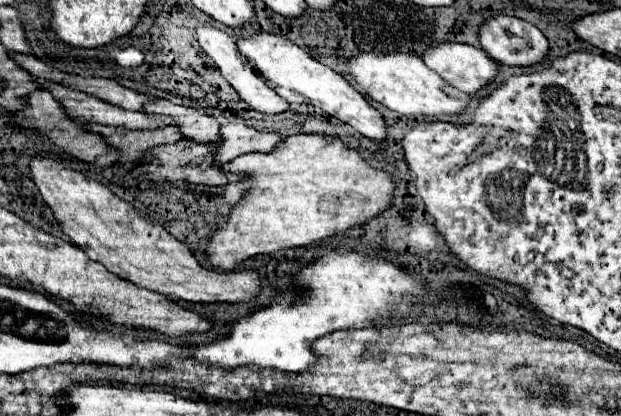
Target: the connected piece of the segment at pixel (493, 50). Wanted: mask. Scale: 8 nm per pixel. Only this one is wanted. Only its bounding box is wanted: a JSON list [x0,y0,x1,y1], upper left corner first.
[480,16,550,66]

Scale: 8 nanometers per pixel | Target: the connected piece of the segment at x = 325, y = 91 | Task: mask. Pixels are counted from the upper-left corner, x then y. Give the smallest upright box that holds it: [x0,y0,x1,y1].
[238,32,386,142]

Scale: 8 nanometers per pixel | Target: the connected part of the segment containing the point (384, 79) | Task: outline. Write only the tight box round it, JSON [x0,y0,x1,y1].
[350,52,470,116]

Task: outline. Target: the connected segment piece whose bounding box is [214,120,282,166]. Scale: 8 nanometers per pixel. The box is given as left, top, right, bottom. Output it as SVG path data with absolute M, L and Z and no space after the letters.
M234 120L220 126L220 140L214 152L214 164L226 164L234 160L236 156L248 154L248 152L264 152L276 148L276 144L282 140L276 132L258 132L250 126L246 126L242 120Z

